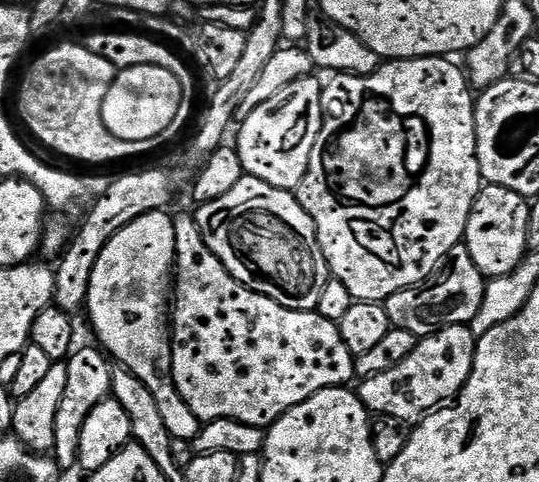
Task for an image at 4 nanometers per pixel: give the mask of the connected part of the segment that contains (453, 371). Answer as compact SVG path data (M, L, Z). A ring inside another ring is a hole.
M450 325L430 337L419 340L416 351L404 363L391 367L380 375L361 378L356 392L364 407L379 417L391 417L407 423L424 420L427 413L453 402L468 383L476 338L469 325Z

